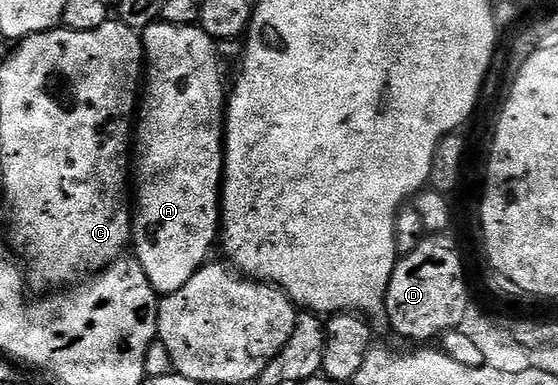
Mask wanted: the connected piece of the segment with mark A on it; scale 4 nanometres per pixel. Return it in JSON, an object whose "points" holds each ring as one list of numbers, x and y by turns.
{"points":[[157,21,143,28,142,42,145,68,138,114,134,119,134,210,130,247,157,296,163,297,182,289,182,285,209,262,208,254,215,243,217,246,222,231,220,196,224,180,226,83,224,87,220,67,216,64,217,44,199,25,187,27]]}

